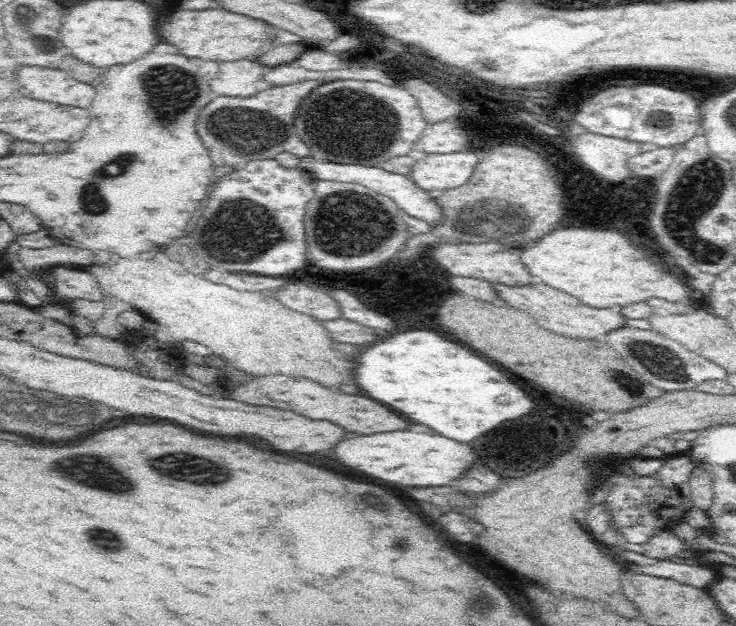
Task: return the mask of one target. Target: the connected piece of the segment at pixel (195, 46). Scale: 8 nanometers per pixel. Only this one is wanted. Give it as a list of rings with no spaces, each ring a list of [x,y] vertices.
[[[221,8],[216,10],[204,10],[204,12],[174,12],[168,20],[156,24],[156,34],[164,44],[170,44],[176,48],[178,54],[186,58],[200,58],[204,62],[233,62],[249,59],[261,44],[274,35],[270,29],[260,20],[254,20],[238,13],[226,12]]]

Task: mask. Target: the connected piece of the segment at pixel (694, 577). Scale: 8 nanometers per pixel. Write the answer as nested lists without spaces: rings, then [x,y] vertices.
[[[654,562],[654,564],[628,564],[628,570],[634,574],[648,574],[658,578],[672,578],[682,584],[690,586],[706,586],[712,580],[712,570],[706,566],[691,566],[690,564],[677,564],[676,562]]]

